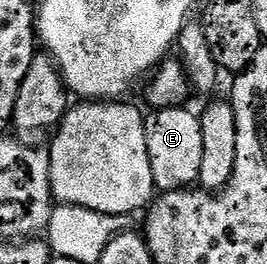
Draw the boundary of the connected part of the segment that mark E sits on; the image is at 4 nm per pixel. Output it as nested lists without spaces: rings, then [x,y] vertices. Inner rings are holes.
[[[181,106],[178,108],[157,108],[149,111],[144,118],[144,125],[146,126],[146,154],[150,154],[150,174],[154,174],[154,182],[156,183],[155,191],[162,192],[177,192],[183,188],[193,187],[200,179],[200,171],[202,170],[202,122],[199,115],[194,111],[191,112],[191,107]]]

